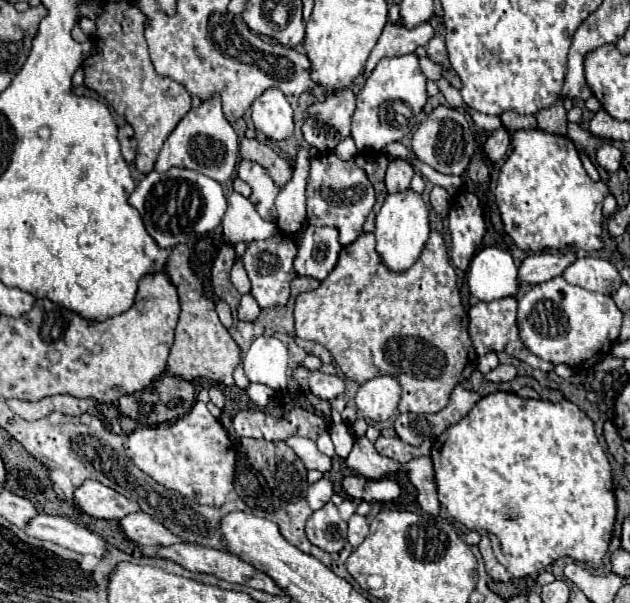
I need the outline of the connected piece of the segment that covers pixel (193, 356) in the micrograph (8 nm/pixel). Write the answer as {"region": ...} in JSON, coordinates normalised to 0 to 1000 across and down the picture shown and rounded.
{"region":[[[294,405],[278,408],[265,434],[268,434],[265,451],[275,471],[281,474],[287,501],[287,524],[278,544],[278,567],[271,574],[265,617],[290,624],[294,630],[332,627],[338,633],[370,640],[370,610],[383,600],[383,584],[379,574],[363,557],[360,544],[354,544],[354,537],[348,534],[338,498],[325,494],[322,474],[300,441],[300,411]]]}

